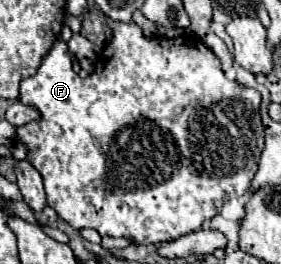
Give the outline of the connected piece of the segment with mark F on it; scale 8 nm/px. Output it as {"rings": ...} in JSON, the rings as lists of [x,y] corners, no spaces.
{"rings":[[[107,17],[107,23],[113,29],[113,39],[105,45],[103,53],[99,55],[93,75],[89,75],[87,79],[81,79],[79,75],[75,75],[71,69],[71,55],[67,47],[59,47],[55,41],[51,51],[43,57],[43,63],[37,69],[37,73],[21,83],[21,101],[25,105],[37,107],[41,111],[41,119],[31,121],[25,127],[19,127],[17,129],[19,141],[27,145],[29,149],[27,161],[41,173],[45,181],[49,205],[73,229],[91,227],[91,229],[97,229],[101,237],[133,237],[135,243],[143,243],[143,245],[173,241],[181,235],[201,229],[203,223],[211,221],[227,201],[243,197],[245,191],[249,189],[249,183],[257,173],[257,163],[263,151],[263,137],[265,137],[261,115],[259,115],[261,93],[257,89],[243,87],[237,81],[227,79],[221,71],[221,63],[215,57],[215,53],[209,47],[205,47],[203,41],[197,39],[195,35],[181,35],[175,39],[145,37],[141,27],[133,21],[117,23]]]}

